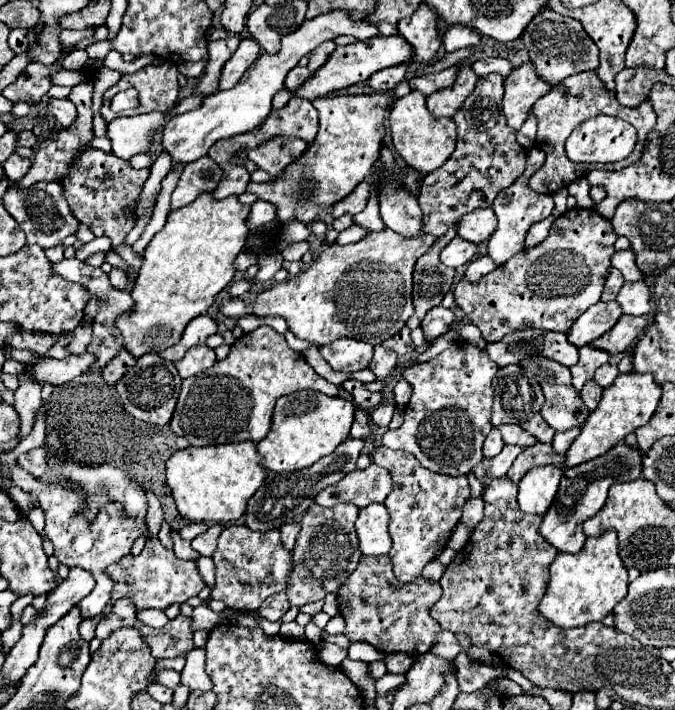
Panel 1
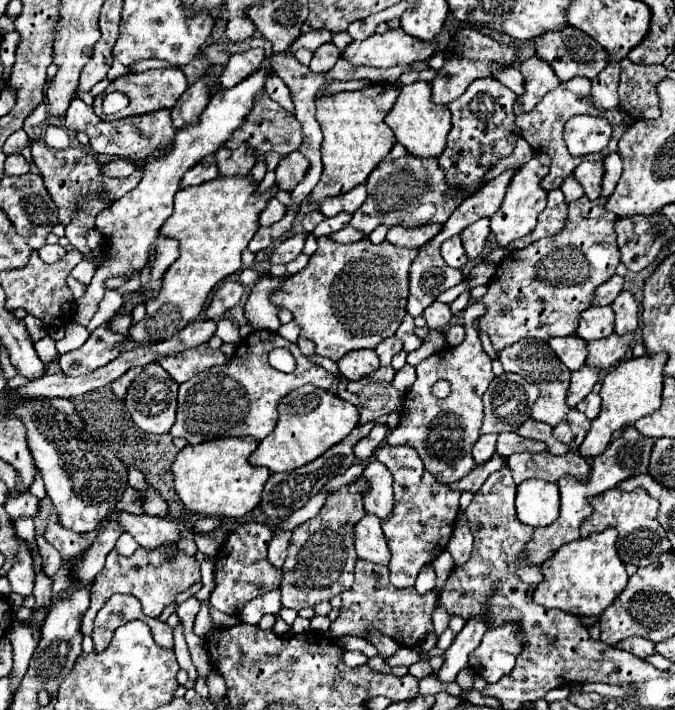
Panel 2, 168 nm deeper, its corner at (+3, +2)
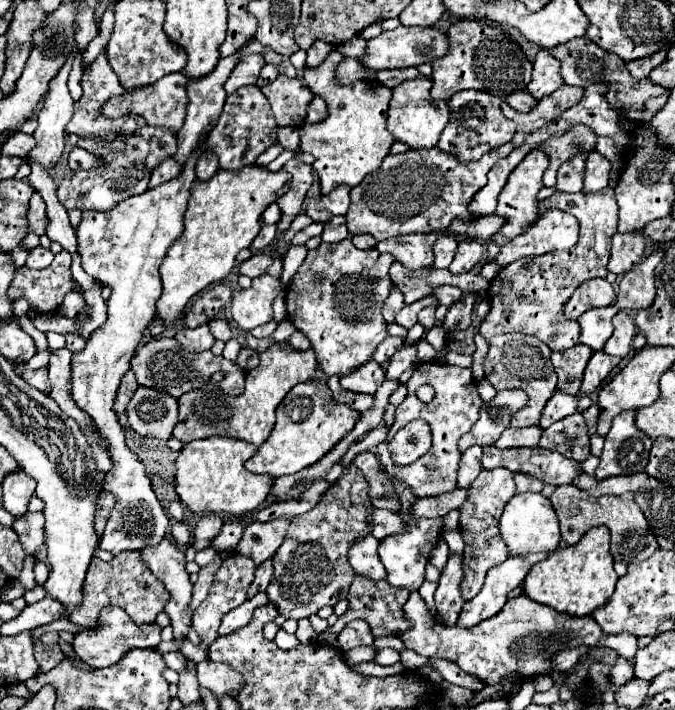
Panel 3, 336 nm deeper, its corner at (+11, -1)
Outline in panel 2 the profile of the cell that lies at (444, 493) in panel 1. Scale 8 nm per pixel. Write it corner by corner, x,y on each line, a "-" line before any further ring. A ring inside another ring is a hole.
383,445
377,449
375,459
381,461
393,475
395,509
389,515
389,519
385,519
381,525
391,549
391,563
389,563
391,583
403,589
415,585
415,577
419,569
423,565
433,563
439,549
445,551
447,541
453,533
453,523
459,515
461,493
449,489
447,485
437,483
437,479
425,471
413,447

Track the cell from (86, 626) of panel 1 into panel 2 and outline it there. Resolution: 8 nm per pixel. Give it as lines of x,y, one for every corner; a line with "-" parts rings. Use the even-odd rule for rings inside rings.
175,545
165,547
165,549
145,549
139,547
131,557
123,557
119,553
109,553
105,567
97,573
93,585
91,585
91,605
83,617
81,623
81,633
83,635
91,635
91,627
93,627
93,619
97,615
97,611
105,605
105,601
115,595
115,593
129,593
133,597
137,597
143,605
143,613
147,617
159,617
161,611
171,605
175,601
175,597
189,589
191,585
201,581
201,571
199,571
199,561
195,557
185,555
183,551
179,551
-
171,553
171,555
167,555
-
151,565
157,565
151,567

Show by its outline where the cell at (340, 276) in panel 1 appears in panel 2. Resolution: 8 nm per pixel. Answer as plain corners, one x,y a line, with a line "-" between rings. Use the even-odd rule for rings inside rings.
317,237
317,245
307,267
297,275
287,275
281,281
281,289
275,289
269,297
279,309
293,313
293,319
301,327
301,337
317,345
317,355
337,361
351,349
375,349
383,339
395,335
407,313
409,267
419,249
401,249
389,241
375,245
367,237
357,243
337,243
329,237

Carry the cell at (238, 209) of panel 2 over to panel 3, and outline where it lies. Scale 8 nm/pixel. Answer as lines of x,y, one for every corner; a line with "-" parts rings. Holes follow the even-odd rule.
257,164
245,166
245,168
237,170
237,172
219,170
207,182
195,180
193,192
191,192
191,198
189,198
189,206
187,206
185,216
183,216
183,232
173,242
173,248
169,248
169,256
161,264
163,294
157,300
157,316
165,324
173,324
183,314
183,308
189,302
189,298
193,298
197,292
201,292
209,284
223,280
231,272
231,268
235,266
235,256
243,248
249,248
253,238
259,234
259,230
261,230
259,218
261,218
263,210
269,204
277,202
277,198
281,198
287,192
289,182
291,182
291,176
283,168
277,170
277,172
271,172
265,166
257,166

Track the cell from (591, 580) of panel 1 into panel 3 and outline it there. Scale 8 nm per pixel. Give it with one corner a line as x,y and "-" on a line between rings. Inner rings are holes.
597,526
591,528
577,544
563,546
531,566
523,582
523,590
525,596
537,604
545,604
571,616
589,616
611,598
617,578
609,552
609,530
605,526

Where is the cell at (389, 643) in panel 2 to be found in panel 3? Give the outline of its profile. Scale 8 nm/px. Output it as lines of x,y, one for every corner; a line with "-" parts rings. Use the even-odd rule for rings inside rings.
353,620
353,622
349,622
339,632
337,646
343,652
347,652
351,648
357,648
357,646
373,646
373,634
369,632
369,624
365,624
365,620

